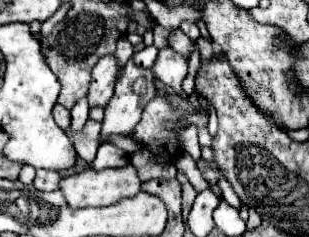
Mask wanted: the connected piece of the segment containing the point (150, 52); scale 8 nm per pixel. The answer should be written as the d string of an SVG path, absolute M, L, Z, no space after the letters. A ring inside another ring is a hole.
M154 45L145 46L141 52L135 52L135 54L133 54L133 60L135 60L137 64L145 66L145 68L151 68L153 62L155 62L155 58L157 58L157 48L155 48Z

